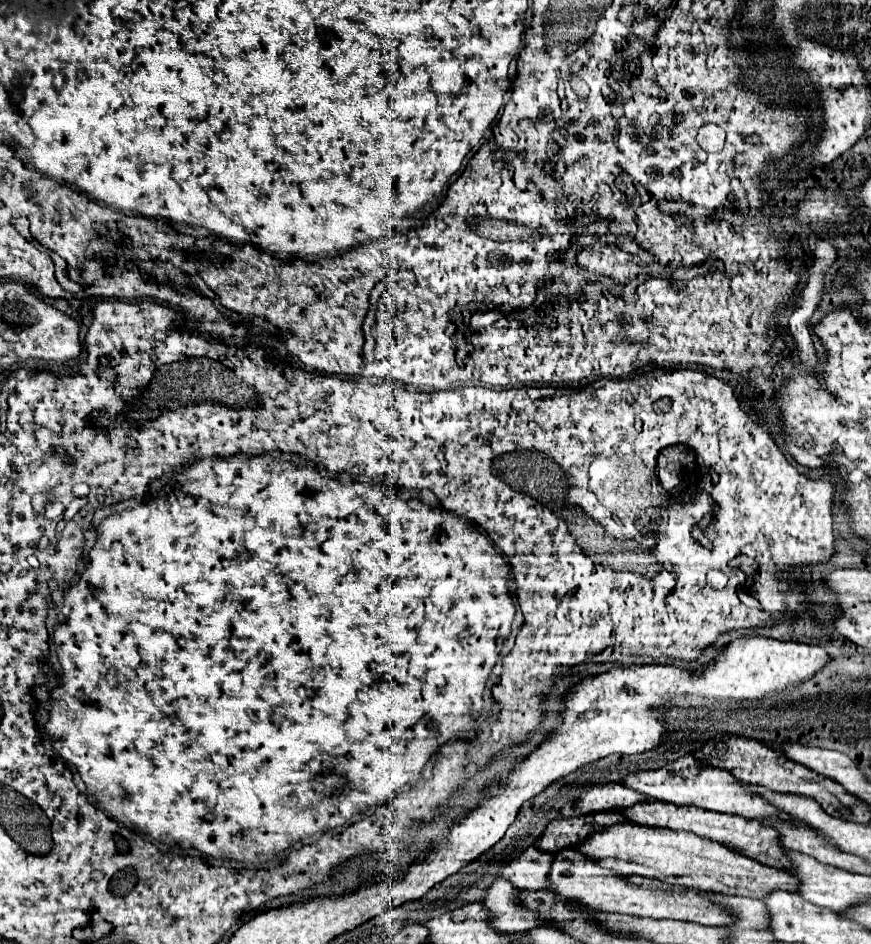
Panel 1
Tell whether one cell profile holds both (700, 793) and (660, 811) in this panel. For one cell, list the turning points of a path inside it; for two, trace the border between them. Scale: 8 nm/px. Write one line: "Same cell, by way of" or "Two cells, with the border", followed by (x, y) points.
Two cells, with the border (649, 799), (662, 800), (662, 802), (669, 802), (678, 806), (693, 806), (714, 812), (735, 814), (761, 821)

